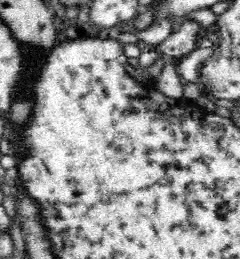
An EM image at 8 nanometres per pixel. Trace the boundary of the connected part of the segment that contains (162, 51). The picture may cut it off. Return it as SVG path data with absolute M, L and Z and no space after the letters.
M193 20L186 21L178 31L171 33L155 49L166 60L177 62L198 47L196 37L199 34L199 28Z

